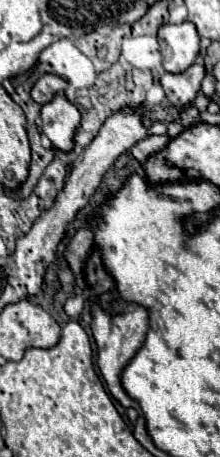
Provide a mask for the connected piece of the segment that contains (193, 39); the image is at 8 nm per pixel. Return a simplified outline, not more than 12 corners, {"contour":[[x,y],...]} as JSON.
{"contour":[[193,23],[163,25],[163,67],[183,73],[199,57]]}

